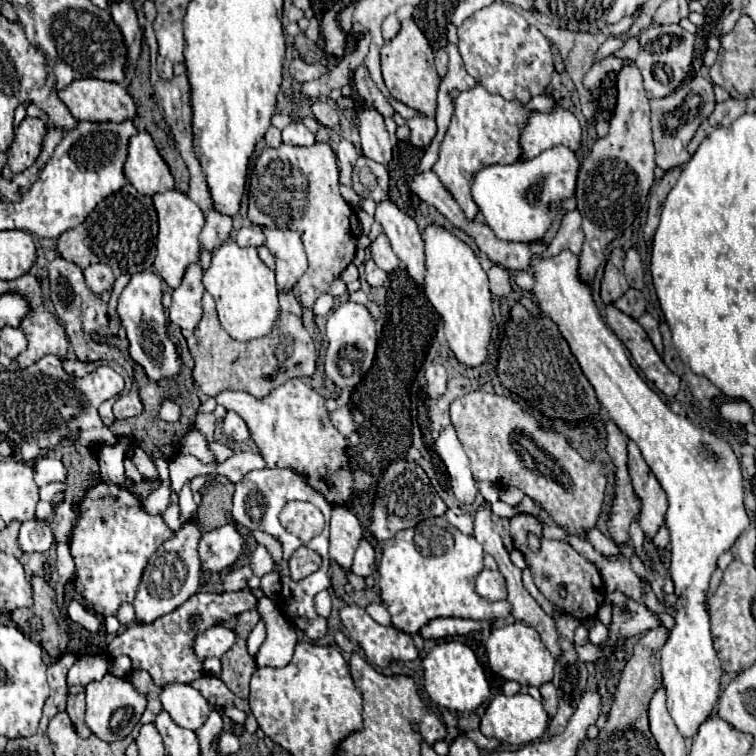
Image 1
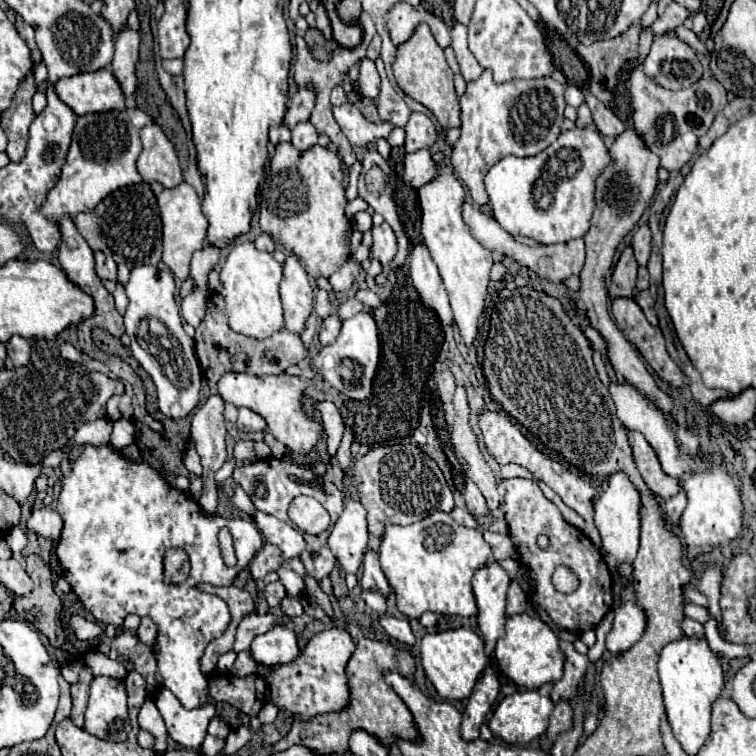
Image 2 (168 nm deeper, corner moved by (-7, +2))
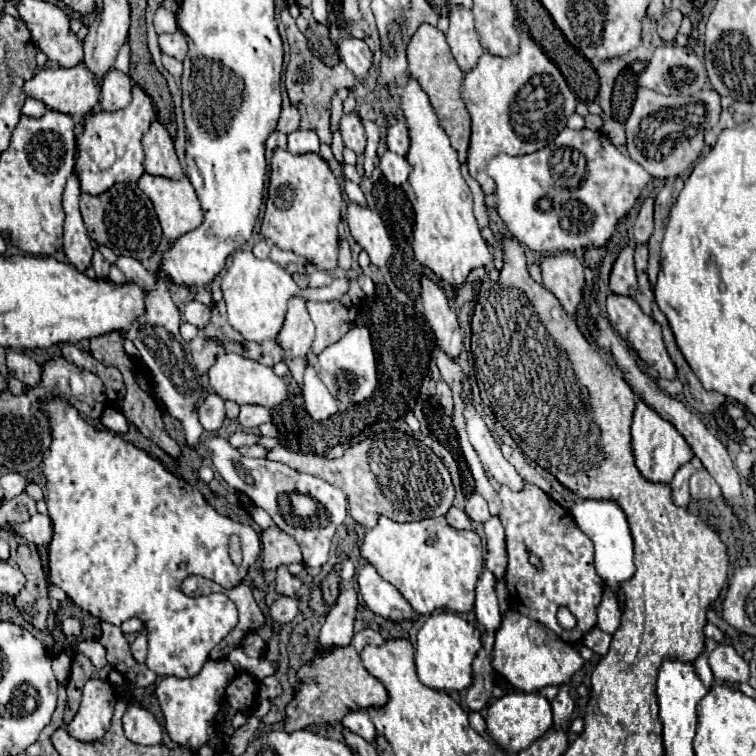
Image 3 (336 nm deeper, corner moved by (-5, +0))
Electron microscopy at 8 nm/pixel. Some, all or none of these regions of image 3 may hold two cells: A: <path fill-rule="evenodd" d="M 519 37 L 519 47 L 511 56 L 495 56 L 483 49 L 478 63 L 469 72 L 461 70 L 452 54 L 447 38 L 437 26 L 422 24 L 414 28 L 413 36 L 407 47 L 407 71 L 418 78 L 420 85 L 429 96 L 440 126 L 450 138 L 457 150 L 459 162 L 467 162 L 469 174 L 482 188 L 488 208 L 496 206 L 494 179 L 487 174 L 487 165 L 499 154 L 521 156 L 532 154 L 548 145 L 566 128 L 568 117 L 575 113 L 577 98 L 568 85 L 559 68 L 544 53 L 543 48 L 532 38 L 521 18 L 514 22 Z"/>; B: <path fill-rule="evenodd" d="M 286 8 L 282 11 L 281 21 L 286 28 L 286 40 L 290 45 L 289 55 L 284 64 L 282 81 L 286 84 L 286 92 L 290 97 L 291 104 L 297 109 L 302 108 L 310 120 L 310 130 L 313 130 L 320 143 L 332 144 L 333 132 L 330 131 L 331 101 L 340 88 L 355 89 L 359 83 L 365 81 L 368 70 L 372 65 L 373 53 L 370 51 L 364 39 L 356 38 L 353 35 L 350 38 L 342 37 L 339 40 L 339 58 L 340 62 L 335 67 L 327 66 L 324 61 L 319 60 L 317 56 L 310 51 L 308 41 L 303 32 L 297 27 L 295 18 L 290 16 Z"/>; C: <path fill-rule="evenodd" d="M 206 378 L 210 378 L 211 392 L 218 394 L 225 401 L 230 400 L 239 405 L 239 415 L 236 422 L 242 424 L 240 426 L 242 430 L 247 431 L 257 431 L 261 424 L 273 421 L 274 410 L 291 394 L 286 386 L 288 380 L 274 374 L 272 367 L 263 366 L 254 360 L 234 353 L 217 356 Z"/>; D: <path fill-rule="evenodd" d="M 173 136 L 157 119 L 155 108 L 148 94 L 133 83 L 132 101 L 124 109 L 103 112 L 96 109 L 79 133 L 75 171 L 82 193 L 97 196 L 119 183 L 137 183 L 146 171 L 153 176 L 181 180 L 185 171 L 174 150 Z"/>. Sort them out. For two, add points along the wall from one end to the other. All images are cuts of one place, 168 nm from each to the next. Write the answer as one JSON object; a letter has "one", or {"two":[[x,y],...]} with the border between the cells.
{"A":{"two":[[465,73],[460,87],[460,97],[470,117],[467,161]]},"B":{"two":[[341,60],[351,71],[359,82]]},"C":{"two":[[239,407],[246,403],[258,403],[273,410]]},"D":{"two":[[156,119],[150,123],[140,141],[144,153],[142,164],[145,170]]}}

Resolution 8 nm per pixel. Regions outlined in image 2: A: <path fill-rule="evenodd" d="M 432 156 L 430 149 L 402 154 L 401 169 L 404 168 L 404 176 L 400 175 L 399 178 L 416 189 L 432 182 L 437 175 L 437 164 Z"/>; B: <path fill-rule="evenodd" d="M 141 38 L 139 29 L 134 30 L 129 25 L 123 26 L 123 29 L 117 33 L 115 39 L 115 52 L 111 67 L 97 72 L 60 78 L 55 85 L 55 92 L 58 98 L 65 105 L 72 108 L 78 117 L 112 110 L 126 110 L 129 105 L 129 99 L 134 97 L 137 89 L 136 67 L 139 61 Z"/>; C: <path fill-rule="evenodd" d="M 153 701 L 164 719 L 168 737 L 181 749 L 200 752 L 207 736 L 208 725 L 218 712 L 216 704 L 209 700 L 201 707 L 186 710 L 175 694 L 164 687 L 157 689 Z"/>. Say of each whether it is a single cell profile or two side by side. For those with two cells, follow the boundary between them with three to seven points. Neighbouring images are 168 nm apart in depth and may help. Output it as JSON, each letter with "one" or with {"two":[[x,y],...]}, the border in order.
{"A":"one","B":{"two":[[110,68],[119,83],[121,91],[128,99]]},"C":"one"}

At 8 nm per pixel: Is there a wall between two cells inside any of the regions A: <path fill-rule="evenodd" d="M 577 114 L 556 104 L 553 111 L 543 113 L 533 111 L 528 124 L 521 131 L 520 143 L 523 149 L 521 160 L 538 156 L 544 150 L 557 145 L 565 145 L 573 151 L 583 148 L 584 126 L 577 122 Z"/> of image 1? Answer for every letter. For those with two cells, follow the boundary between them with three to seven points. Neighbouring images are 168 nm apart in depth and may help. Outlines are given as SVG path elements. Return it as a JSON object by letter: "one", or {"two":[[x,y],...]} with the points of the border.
{"A":"one"}

